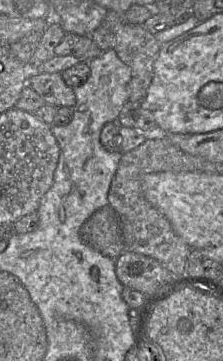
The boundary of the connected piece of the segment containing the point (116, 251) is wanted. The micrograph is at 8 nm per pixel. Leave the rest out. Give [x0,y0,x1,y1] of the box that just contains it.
[79,205,126,259]

